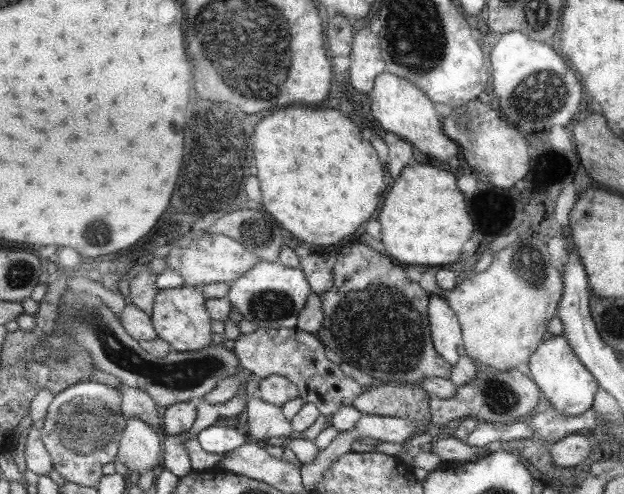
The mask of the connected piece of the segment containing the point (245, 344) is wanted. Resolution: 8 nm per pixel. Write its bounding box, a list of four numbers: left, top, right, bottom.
[232,328,366,418]

